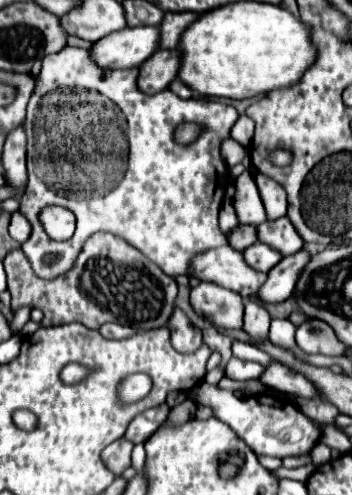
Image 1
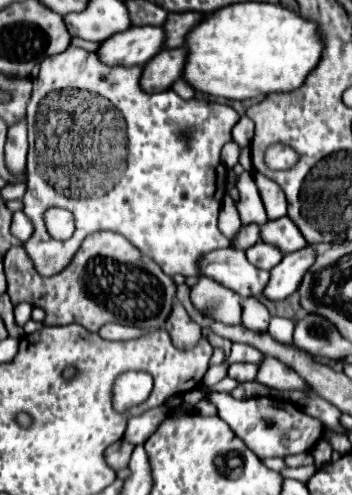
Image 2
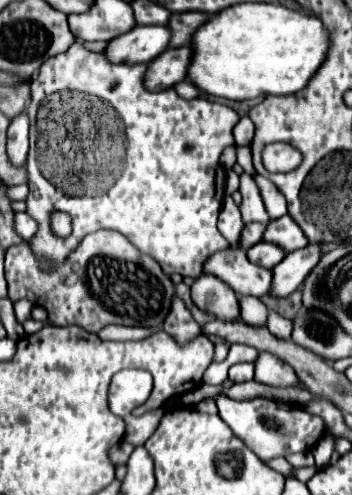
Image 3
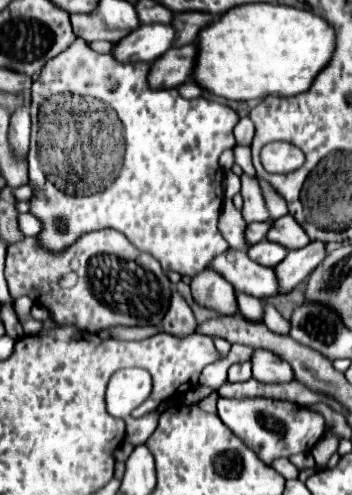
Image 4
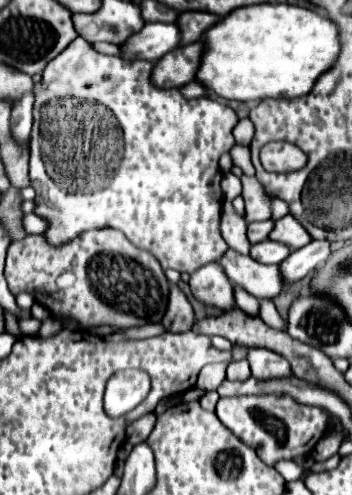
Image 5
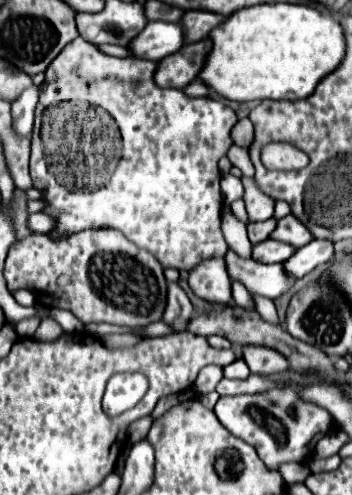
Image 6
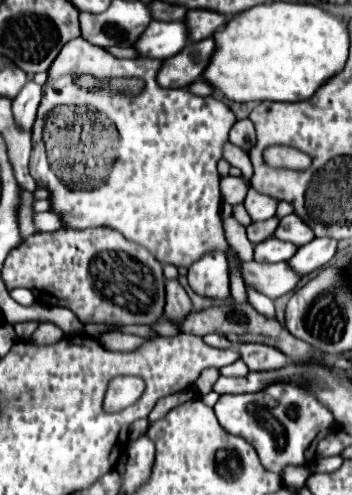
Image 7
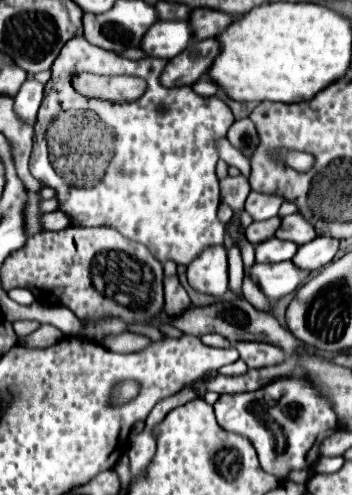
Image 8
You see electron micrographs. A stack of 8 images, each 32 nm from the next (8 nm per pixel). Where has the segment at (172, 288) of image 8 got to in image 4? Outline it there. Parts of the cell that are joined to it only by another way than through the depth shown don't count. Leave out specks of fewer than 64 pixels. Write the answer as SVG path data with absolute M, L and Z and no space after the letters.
M172 290L172 298L170 298L170 306L168 312L162 320L162 330L168 334L176 334L176 336L186 336L188 332L196 330L196 318L188 306L188 302L184 300L184 296L178 290Z

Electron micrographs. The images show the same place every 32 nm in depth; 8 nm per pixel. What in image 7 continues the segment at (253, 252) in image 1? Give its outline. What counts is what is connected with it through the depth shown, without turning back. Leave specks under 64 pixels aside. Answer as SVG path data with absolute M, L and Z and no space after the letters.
M268 238L254 246L256 262L286 262L296 254L296 246L292 242L284 242L278 238Z

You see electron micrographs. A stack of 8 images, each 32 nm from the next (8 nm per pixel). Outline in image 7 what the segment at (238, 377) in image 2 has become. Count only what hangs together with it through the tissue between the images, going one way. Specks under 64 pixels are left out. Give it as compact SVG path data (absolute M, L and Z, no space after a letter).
M236 360L234 364L224 366L224 368L220 370L220 374L224 374L224 376L246 376L246 374L248 374L248 366L246 366L242 360Z

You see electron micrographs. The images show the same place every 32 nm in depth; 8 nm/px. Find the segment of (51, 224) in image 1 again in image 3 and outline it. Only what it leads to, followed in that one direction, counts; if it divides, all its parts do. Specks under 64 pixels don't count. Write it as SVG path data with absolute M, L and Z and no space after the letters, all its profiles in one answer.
M56 212L56 216L52 218L52 230L56 230L58 236L68 236L68 232L70 232L68 216L64 216L62 212Z

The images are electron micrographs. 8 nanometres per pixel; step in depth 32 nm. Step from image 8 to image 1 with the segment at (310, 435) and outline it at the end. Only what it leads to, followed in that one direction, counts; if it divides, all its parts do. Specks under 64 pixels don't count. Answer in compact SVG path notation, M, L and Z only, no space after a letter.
M200 382L194 392L198 394L198 402L210 406L214 410L214 416L226 422L258 456L286 458L308 454L320 440L320 424L302 414L296 404L280 400L278 396L250 396L240 400L230 390L220 390L206 382Z

